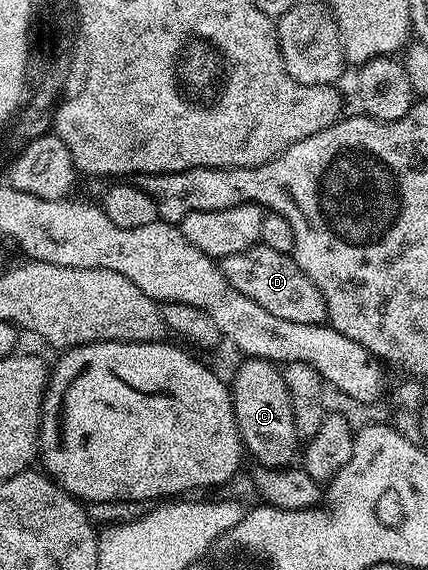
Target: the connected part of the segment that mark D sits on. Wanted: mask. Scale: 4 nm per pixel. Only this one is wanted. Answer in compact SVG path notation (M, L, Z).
M257 244L234 256L219 259L219 264L222 276L226 276L235 290L242 292L242 296L250 296L254 304L262 304L266 312L281 320L294 320L294 324L321 324L328 317L322 292L318 292L314 280L298 268L291 254L274 252L274 248Z

